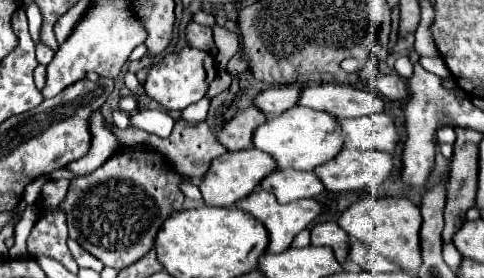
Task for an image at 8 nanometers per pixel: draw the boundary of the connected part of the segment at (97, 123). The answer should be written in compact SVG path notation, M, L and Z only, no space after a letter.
M93 113L91 115L91 153L85 155L83 159L69 163L67 169L75 171L77 175L89 175L91 171L95 171L97 167L103 165L103 161L107 161L111 157L111 153L115 151L115 135L111 131L107 131L107 127L103 125L103 115L101 113Z

